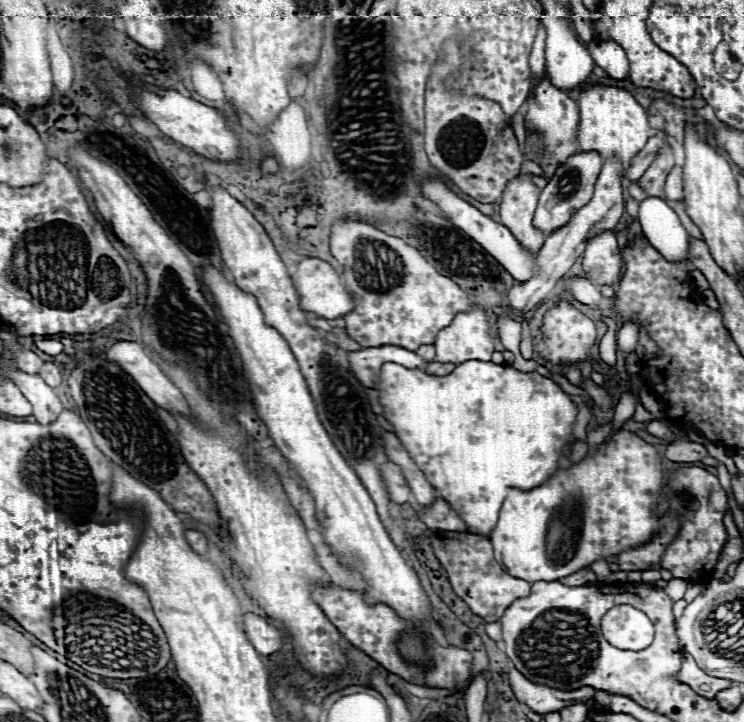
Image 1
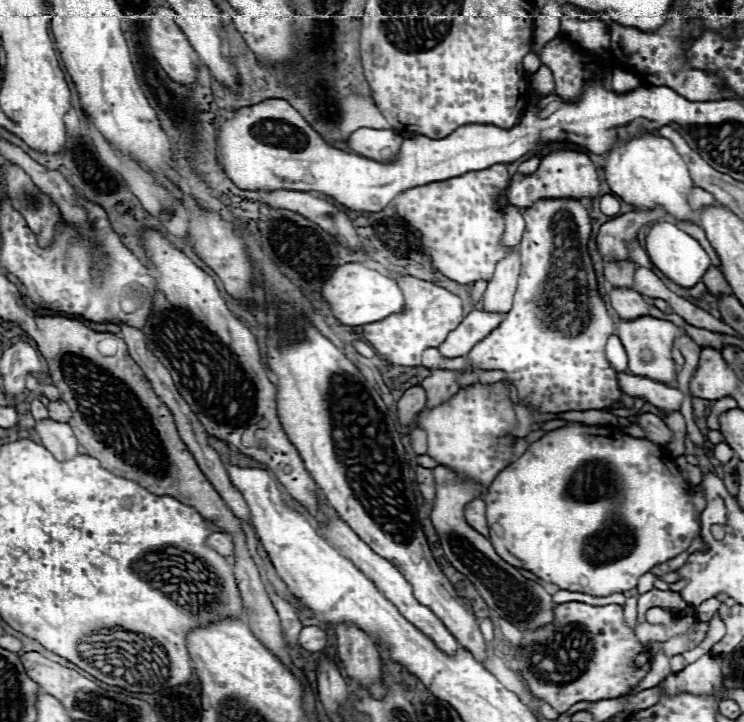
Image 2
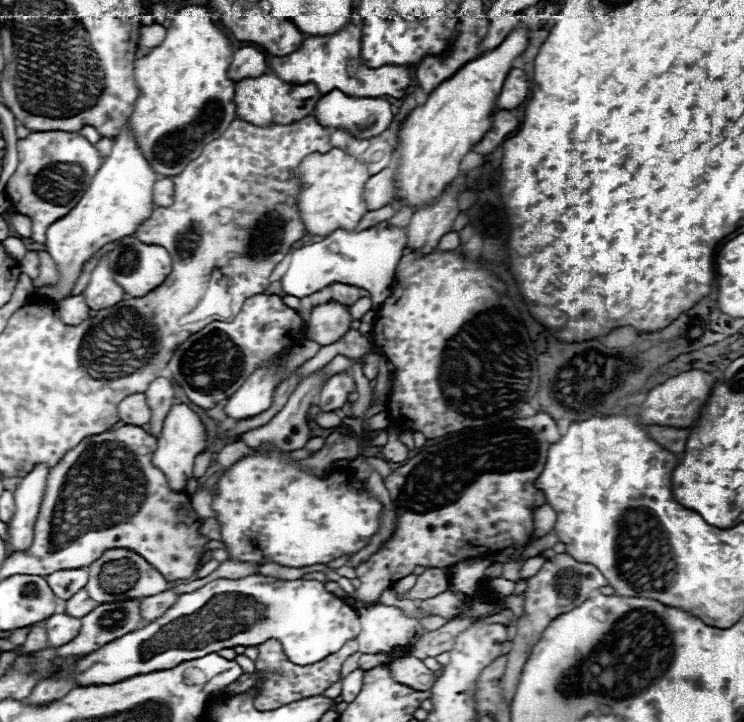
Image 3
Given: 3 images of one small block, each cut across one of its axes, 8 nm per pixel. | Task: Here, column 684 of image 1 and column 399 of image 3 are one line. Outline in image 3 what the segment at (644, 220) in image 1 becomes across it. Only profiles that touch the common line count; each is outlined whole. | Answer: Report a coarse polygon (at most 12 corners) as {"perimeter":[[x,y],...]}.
{"perimeter":[[336,230],[292,252],[284,294],[334,282],[390,296],[406,230]]}

